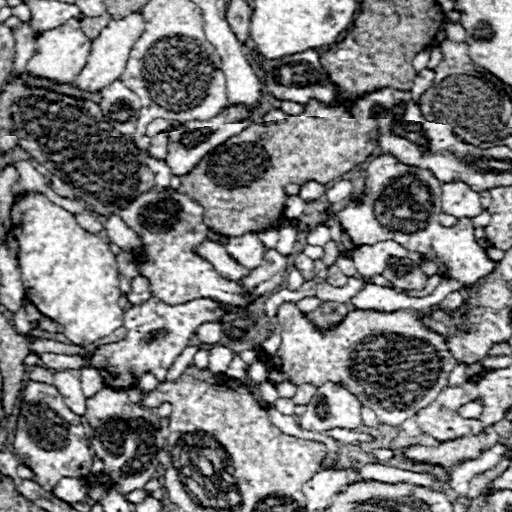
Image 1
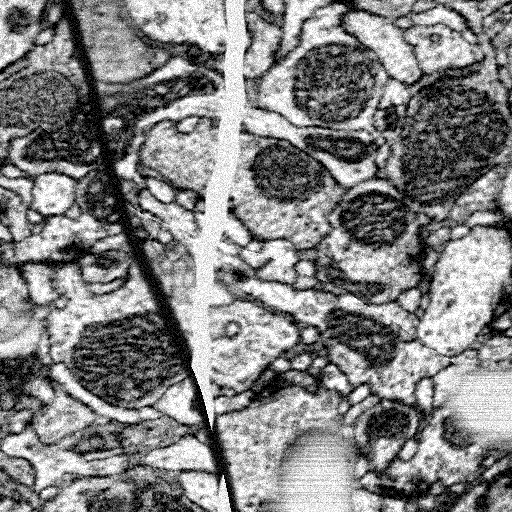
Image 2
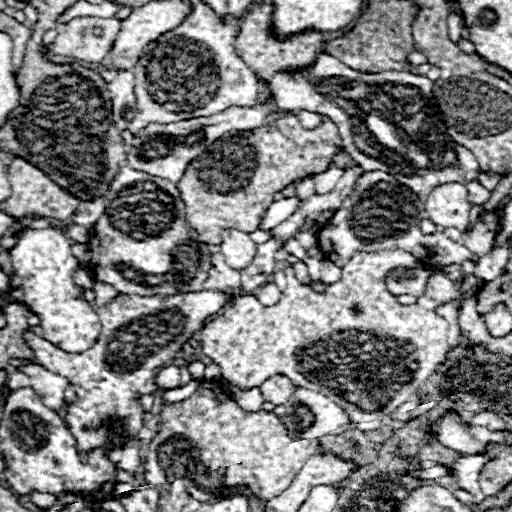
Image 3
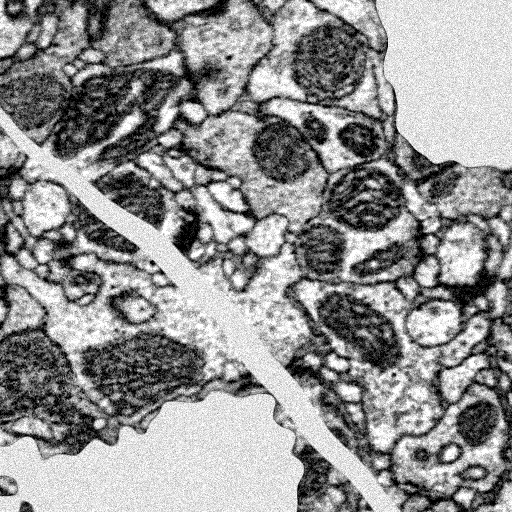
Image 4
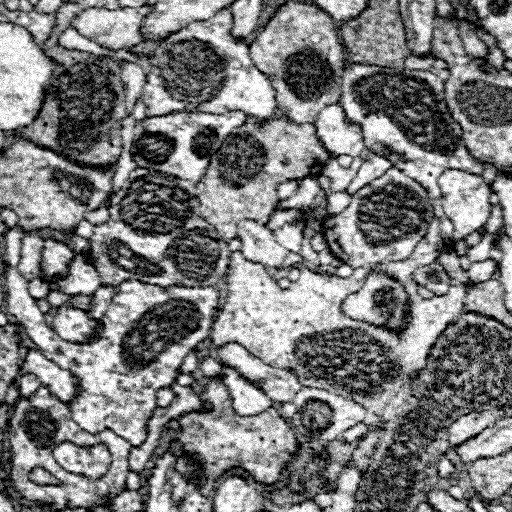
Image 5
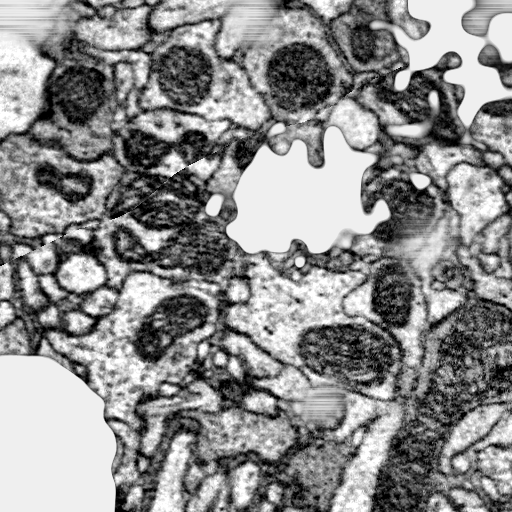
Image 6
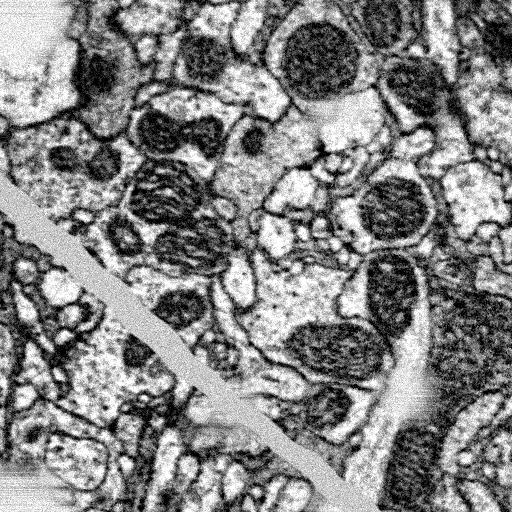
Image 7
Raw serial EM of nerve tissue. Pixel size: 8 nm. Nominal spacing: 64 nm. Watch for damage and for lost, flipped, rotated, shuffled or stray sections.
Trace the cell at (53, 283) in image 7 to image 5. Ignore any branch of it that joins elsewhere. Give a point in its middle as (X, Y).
(84, 280)

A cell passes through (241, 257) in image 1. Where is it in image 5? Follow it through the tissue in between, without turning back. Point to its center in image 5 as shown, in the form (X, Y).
(259, 245)

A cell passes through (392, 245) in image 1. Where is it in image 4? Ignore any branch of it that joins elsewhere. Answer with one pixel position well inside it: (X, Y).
(125, 370)

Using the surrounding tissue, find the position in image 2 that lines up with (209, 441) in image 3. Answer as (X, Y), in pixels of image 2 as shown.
(280, 439)

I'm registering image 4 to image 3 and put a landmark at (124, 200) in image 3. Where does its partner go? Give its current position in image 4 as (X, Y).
(384, 190)

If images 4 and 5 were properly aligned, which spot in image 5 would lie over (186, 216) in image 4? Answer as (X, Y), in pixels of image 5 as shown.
(335, 225)

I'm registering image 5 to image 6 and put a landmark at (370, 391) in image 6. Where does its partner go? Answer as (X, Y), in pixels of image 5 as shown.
(361, 395)

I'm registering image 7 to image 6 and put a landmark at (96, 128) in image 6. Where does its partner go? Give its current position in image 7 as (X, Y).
(114, 115)

